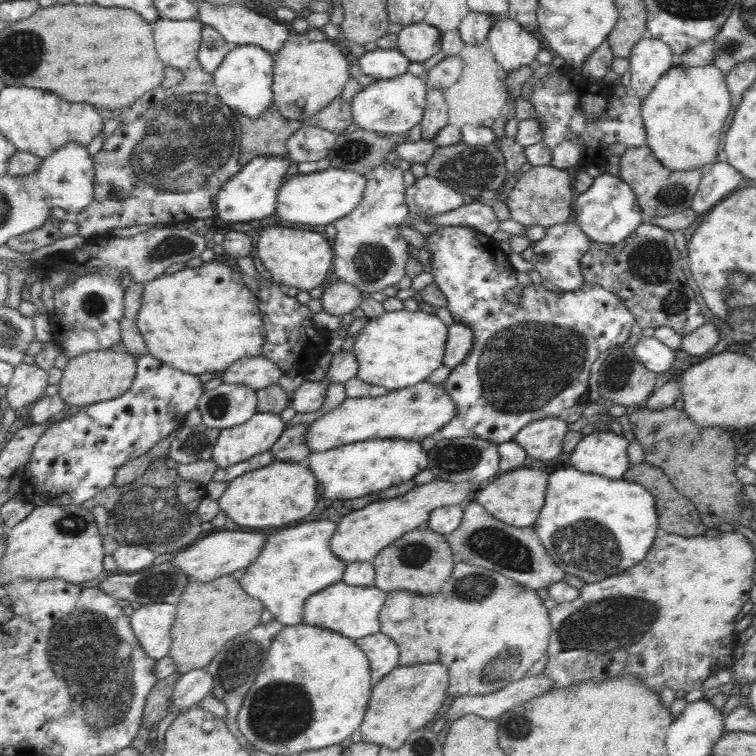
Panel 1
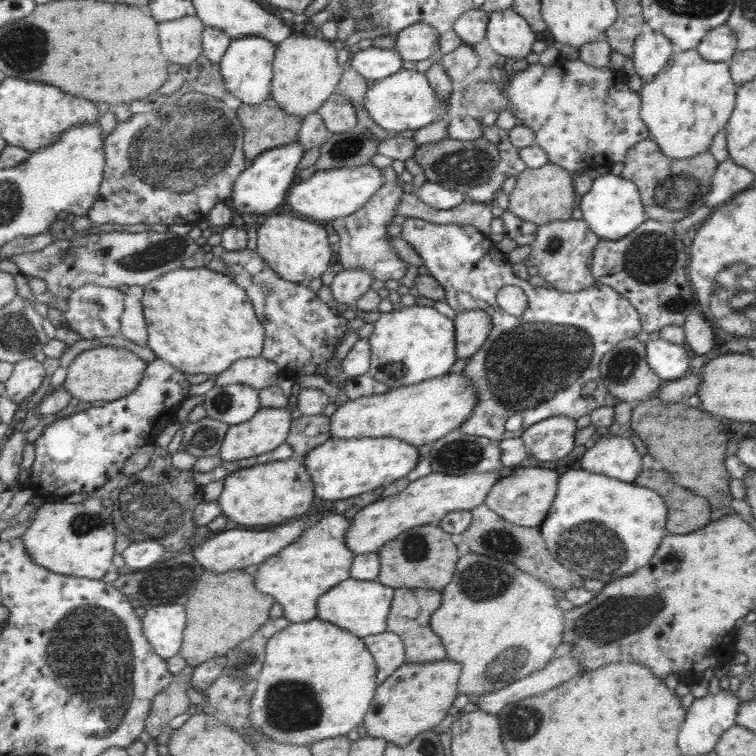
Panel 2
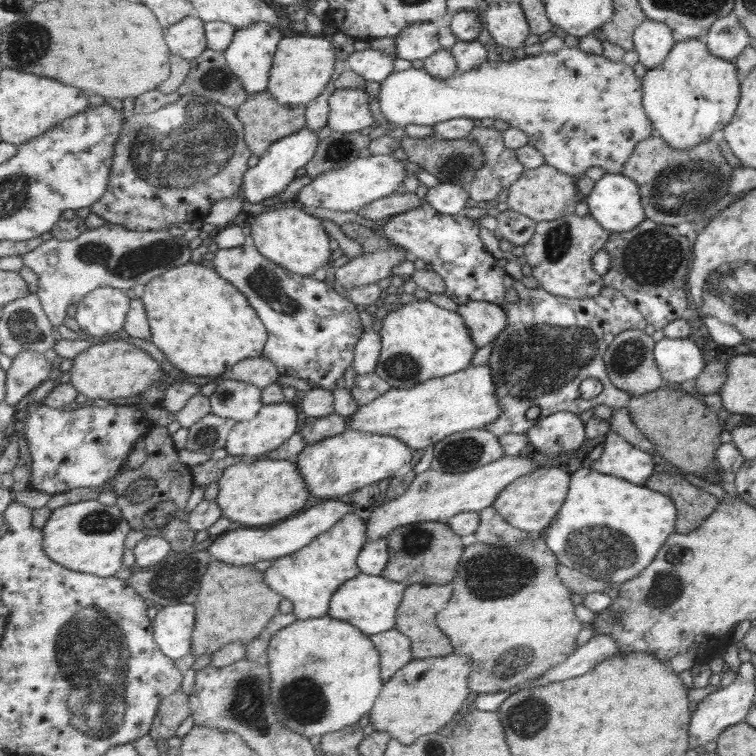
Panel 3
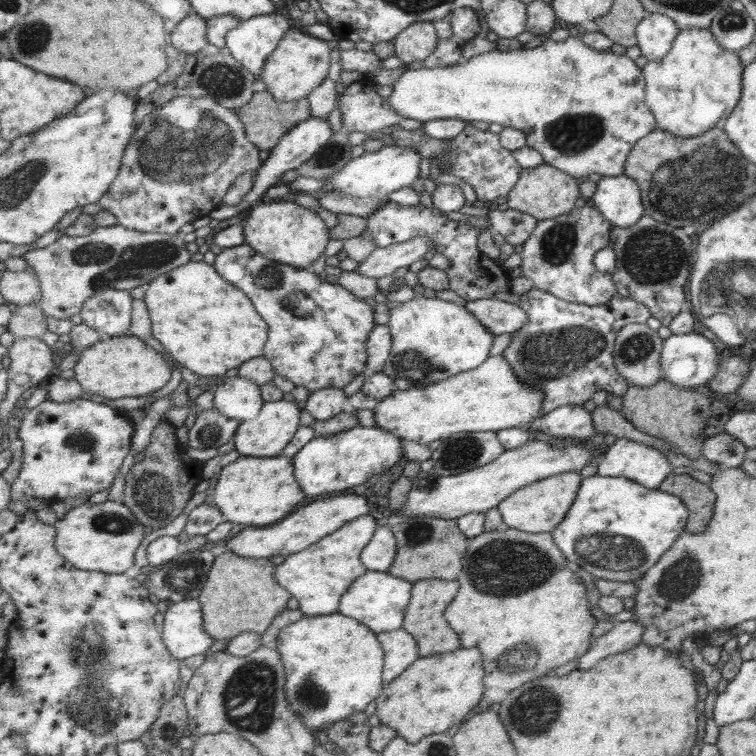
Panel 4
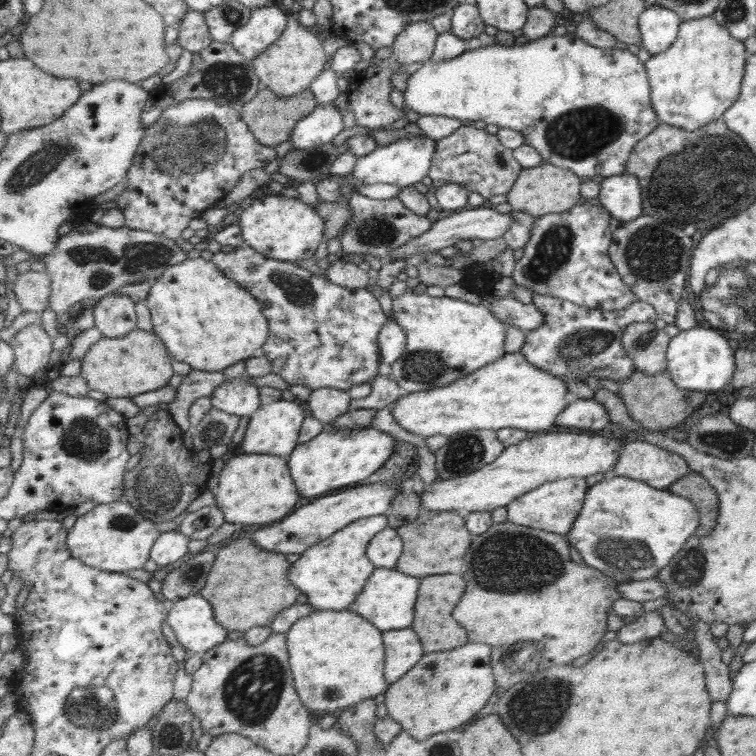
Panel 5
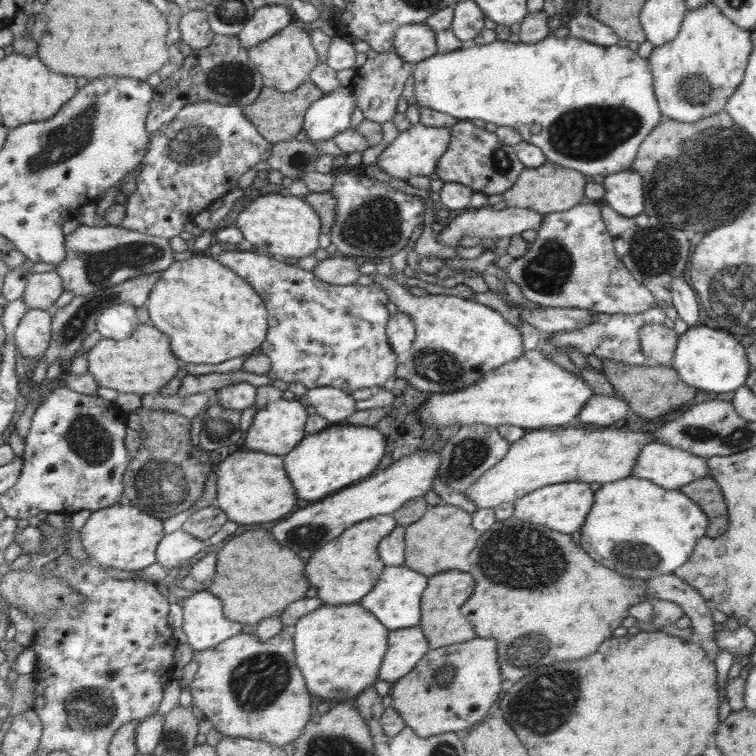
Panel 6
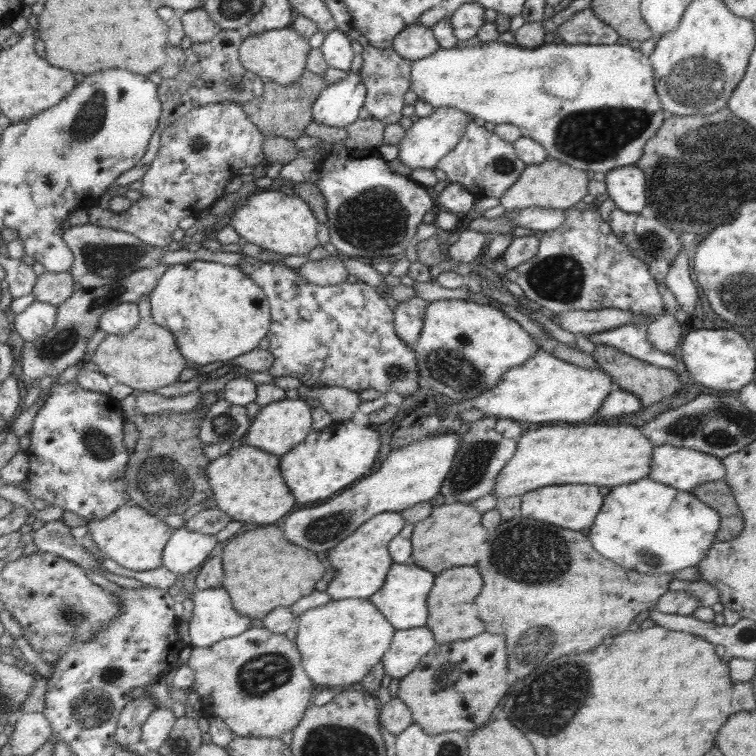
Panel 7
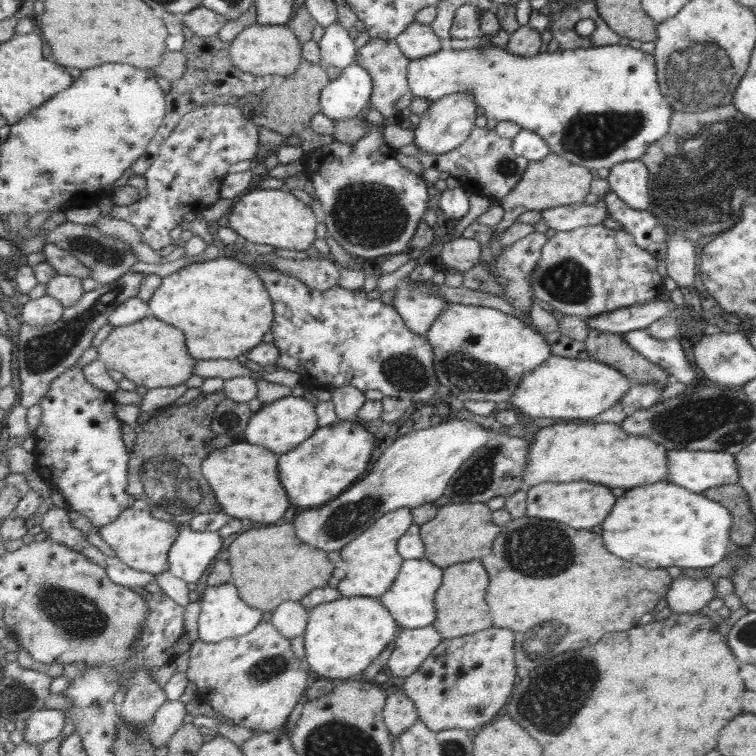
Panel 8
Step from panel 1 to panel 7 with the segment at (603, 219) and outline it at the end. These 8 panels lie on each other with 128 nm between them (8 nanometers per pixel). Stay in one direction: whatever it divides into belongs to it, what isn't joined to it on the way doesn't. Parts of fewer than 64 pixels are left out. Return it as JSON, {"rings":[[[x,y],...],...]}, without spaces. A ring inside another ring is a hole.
{"rings":[[[634,165],[618,167],[605,173],[607,196],[623,212],[637,214],[645,204],[645,178]]]}

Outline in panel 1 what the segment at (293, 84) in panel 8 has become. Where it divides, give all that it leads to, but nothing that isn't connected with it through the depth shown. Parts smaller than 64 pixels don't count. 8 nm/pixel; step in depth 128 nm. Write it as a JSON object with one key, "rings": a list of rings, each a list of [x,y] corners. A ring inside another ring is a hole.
{"rings":[[[273,102],[257,119],[238,114],[243,132],[241,165],[249,165],[256,157],[287,157],[289,138],[303,127],[303,122],[282,116]]]}

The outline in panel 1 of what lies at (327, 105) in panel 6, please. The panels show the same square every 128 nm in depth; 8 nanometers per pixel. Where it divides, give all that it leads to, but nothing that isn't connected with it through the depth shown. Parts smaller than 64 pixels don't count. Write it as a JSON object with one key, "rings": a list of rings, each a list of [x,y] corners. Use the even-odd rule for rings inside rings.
{"rings":[[[256,157],[249,165],[242,168],[232,180],[229,179],[216,196],[216,216],[225,223],[251,222],[251,220],[263,220],[277,210],[277,197],[281,185],[292,175],[295,164],[287,157]]]}

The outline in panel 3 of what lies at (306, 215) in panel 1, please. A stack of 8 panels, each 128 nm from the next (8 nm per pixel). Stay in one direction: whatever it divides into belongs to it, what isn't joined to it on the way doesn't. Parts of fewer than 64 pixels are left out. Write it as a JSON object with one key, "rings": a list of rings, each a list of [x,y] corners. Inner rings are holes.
{"rings":[[[371,155],[368,158],[359,158],[357,161],[338,170],[331,170],[312,179],[309,184],[299,189],[298,203],[315,208],[329,208],[341,212],[360,212],[360,207],[375,200],[397,192],[403,180],[411,173],[405,170],[405,163],[395,160],[391,155]]]}

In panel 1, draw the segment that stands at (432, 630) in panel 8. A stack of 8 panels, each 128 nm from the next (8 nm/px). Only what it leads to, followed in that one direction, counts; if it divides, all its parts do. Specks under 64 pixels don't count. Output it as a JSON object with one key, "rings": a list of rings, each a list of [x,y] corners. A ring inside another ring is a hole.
{"rings":[[[381,631],[365,639],[357,639],[356,642],[369,657],[373,686],[377,686],[389,672],[400,666],[401,650],[397,642]]]}

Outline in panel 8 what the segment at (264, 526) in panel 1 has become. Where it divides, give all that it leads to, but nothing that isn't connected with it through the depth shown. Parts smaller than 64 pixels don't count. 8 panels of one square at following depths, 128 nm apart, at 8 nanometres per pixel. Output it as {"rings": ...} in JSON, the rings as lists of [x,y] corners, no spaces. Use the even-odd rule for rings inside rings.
{"rings":[[[233,441],[230,445],[213,450],[204,462],[205,476],[217,492],[217,500],[231,517],[273,524],[291,508],[289,496],[279,480],[277,462],[280,456],[267,447],[247,441]]]}

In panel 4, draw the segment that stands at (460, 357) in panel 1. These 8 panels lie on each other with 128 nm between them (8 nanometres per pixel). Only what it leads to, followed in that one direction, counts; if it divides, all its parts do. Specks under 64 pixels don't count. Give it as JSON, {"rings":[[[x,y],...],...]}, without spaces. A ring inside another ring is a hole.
{"rings":[[[485,298],[476,301],[466,301],[465,306],[493,334],[510,334],[527,322],[525,312],[512,302]]]}

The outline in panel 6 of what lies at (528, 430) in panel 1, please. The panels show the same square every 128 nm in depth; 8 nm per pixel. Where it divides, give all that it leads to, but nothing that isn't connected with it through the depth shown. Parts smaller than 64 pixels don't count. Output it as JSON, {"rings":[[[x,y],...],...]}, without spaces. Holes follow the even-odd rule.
{"rings":[[[591,395],[579,410],[575,422],[579,420],[585,424],[609,427],[619,418],[623,418],[627,409],[628,404],[616,395]]]}

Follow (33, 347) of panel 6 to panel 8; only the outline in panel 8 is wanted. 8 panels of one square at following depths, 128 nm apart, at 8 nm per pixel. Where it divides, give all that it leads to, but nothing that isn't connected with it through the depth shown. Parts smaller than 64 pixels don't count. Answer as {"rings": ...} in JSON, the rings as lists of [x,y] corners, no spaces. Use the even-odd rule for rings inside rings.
{"rings":[[[49,295],[35,300],[29,299],[21,309],[21,321],[30,326],[59,322],[65,309],[66,307],[60,300]]]}

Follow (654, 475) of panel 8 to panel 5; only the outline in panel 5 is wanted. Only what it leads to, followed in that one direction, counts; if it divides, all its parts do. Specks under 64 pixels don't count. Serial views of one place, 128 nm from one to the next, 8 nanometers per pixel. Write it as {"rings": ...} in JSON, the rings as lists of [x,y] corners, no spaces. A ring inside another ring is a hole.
{"rings":[[[587,432],[532,434],[507,446],[495,463],[488,464],[473,474],[449,480],[441,478],[425,486],[421,496],[422,506],[435,512],[455,510],[464,515],[481,511],[493,512],[507,506],[517,496],[552,480],[567,477],[585,479],[599,473],[608,476],[623,445],[613,438]]]}

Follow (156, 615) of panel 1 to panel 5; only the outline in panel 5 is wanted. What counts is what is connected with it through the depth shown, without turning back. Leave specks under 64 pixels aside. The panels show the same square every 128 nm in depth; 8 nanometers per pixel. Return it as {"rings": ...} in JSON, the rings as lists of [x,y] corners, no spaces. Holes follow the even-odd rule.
{"rings":[[[194,595],[181,598],[172,606],[167,619],[179,643],[193,655],[205,654],[227,641],[229,630],[217,623],[213,605]]]}

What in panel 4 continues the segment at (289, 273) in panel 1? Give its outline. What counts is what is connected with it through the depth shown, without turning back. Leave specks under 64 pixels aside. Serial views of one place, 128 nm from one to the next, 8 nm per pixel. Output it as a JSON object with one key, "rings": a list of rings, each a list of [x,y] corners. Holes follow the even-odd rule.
{"rings":[[[265,199],[249,209],[244,226],[246,244],[271,260],[291,264],[295,268],[308,269],[321,258],[329,244],[330,230],[323,218],[309,208],[299,206],[294,201]]]}

